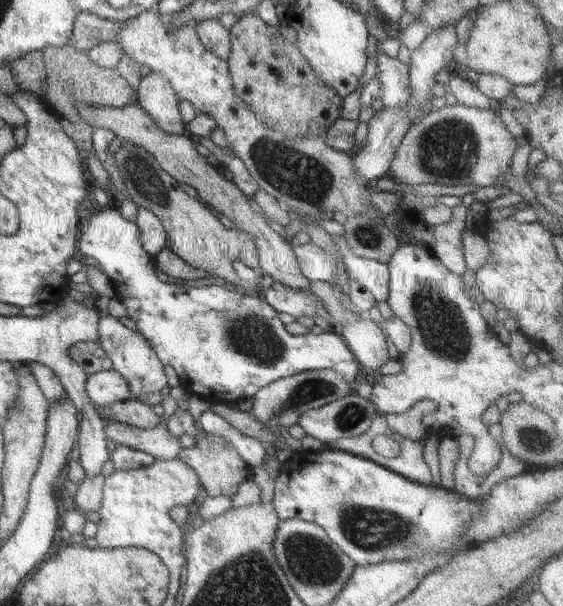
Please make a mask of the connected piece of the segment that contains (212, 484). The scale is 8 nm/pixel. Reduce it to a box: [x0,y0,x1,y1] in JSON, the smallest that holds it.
[177,432,252,498]

